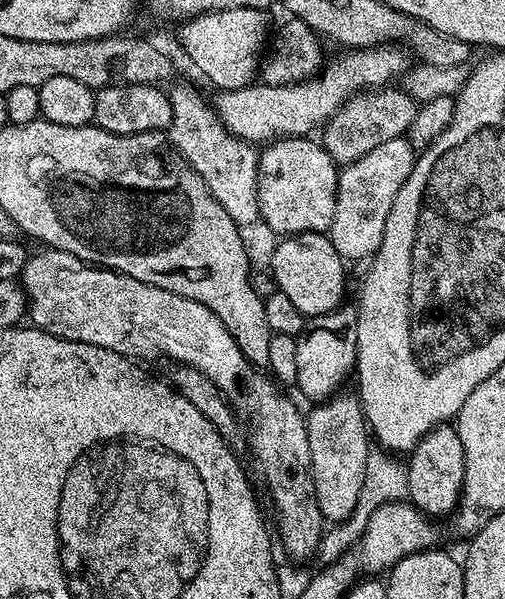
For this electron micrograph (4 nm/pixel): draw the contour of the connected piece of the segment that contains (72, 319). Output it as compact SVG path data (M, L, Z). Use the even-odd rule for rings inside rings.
M38 250L38 252L29 257L26 265L22 270L20 283L22 289L26 292L28 301L28 320L33 327L44 330L53 336L59 336L65 340L75 340L76 342L84 342L85 344L95 344L101 348L107 348L113 352L118 352L121 356L131 358L142 358L138 356L167 356L170 360L175 360L175 365L189 366L198 369L200 374L204 374L211 382L218 387L219 392L226 397L227 401L232 405L235 413L242 414L247 412L250 415L250 448L254 451L254 460L258 463L260 471L266 475L266 484L270 487L270 496L274 499L274 508L278 511L278 532L282 535L282 548L291 556L289 558L294 562L306 562L311 555L317 553L318 546L322 540L324 533L324 521L318 503L316 502L316 490L314 489L314 475L312 474L312 454L308 446L308 430L306 429L306 417L298 408L285 396L283 389L265 371L259 370L251 364L248 358L244 358L244 354L240 350L240 346L236 346L236 342L232 338L232 334L228 334L228 330L224 326L224 322L220 322L220 318L216 318L216 314L212 314L212 310L208 310L208 306L204 306L200 302L192 302L192 298L184 298L180 294L172 294L172 290L160 290L160 286L152 286L148 282L140 282L136 278L126 276L122 272L111 272L109 268L99 268L97 266L74 266L78 268L65 268L66 263L71 263L72 257L67 252L56 252L53 250Z

